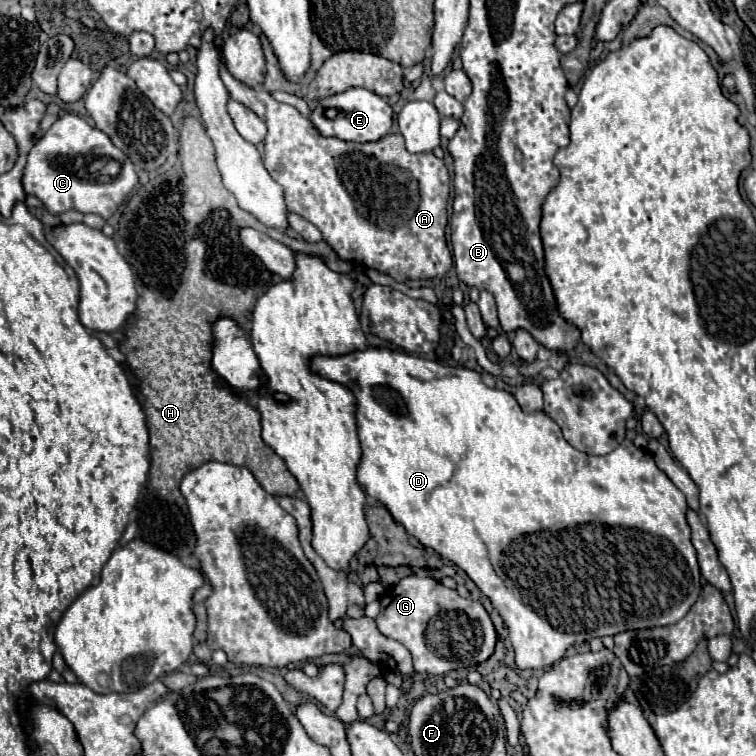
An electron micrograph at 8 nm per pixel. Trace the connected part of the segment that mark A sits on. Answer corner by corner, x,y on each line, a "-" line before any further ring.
221,65
221,79
231,99
247,105
267,123
265,169
283,187
287,209
313,223
341,259
377,269
395,281
443,277
451,269
453,259
445,241
449,171
441,159
433,153
409,153
401,135
385,135
375,143
349,143
337,137
323,137
311,125
311,119
303,117
295,107
275,101
267,91
251,89
233,79
225,65

